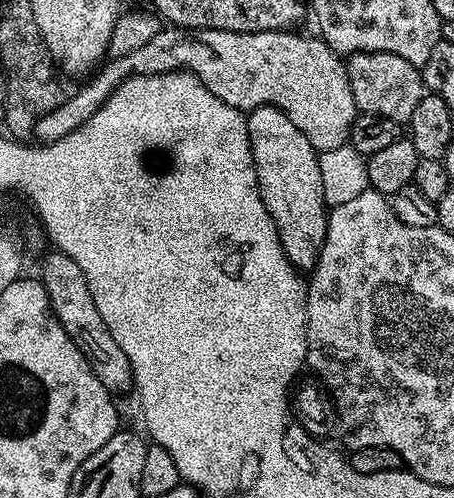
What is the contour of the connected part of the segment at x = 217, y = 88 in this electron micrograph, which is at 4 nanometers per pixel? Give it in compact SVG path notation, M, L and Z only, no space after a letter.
M176 27L166 28L151 43L139 47L132 55L123 55L106 60L84 82L82 89L77 89L73 94L66 96L55 111L51 111L37 124L35 137L41 143L52 143L63 139L63 135L71 135L81 125L95 115L103 107L103 103L113 94L128 77L139 75L159 75L160 73L175 73L178 71L191 71L223 103L227 103L232 109L252 111L260 105L274 105L319 151L338 148L349 140L349 132L353 126L353 120L359 116L357 104L351 95L351 83L347 79L345 61L330 47L320 36L300 37L300 32L286 31L276 33L275 31L263 31L262 33L228 33L218 29L194 29L186 31Z

